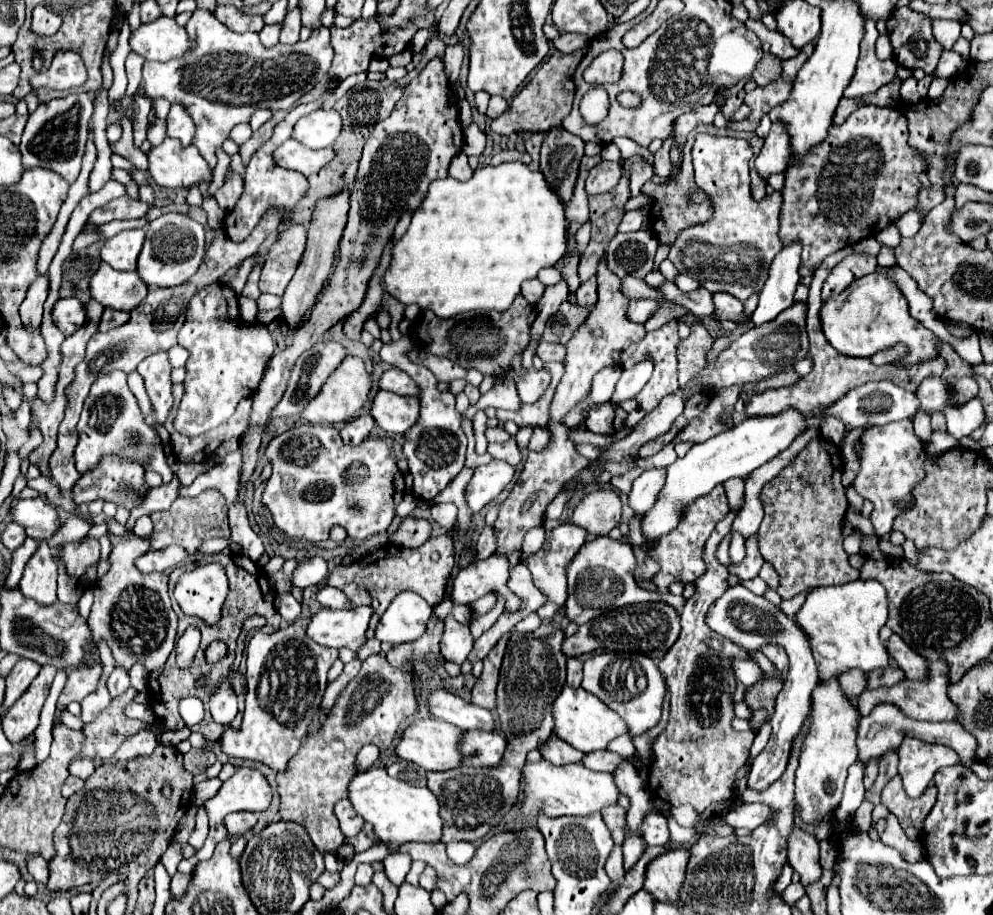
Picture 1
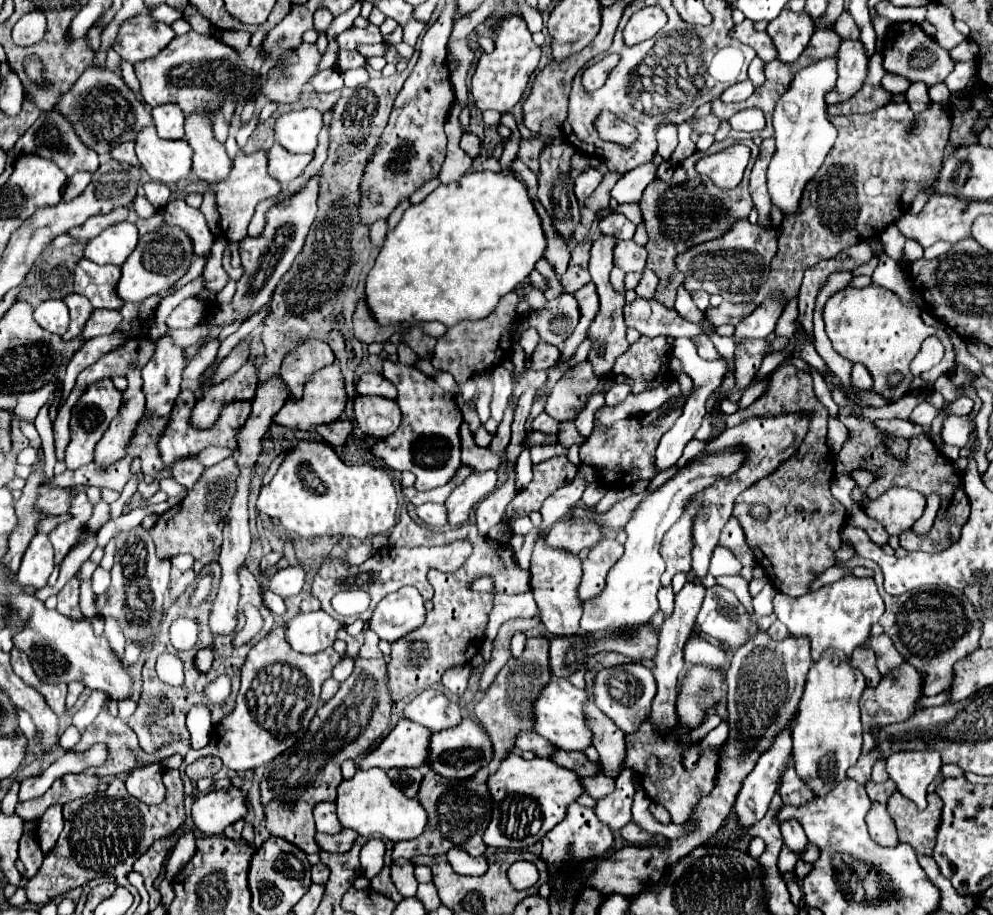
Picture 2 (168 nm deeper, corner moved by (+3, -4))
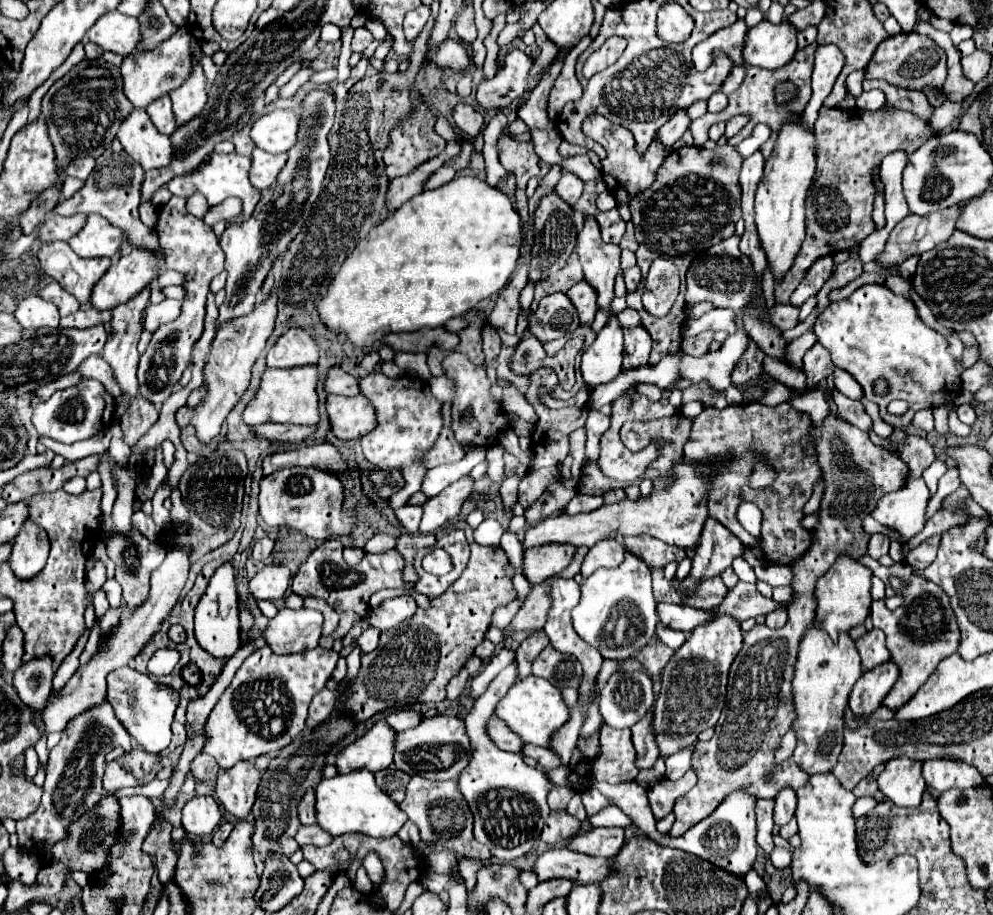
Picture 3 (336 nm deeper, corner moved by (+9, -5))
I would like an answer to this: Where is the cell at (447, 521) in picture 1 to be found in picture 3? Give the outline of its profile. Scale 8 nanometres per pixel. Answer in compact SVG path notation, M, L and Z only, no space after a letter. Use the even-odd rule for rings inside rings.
M403 506L399 510L395 510L399 522L403 524L403 528L409 532L409 534L417 534L419 532L419 524L421 524L421 518L423 518L423 508L421 506Z

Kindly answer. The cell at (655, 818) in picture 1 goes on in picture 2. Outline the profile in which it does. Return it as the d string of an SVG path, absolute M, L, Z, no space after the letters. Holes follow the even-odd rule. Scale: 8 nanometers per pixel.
M627 823L625 827L621 827L619 835L623 837L623 841L627 841L631 845L647 845L653 841L653 837L649 833L645 833L643 829L639 829L635 823Z

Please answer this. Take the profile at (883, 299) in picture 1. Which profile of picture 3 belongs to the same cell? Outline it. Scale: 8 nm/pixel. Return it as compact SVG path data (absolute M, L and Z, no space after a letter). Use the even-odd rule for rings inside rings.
M867 284L857 288L849 298L831 302L815 322L817 342L823 344L837 368L847 370L863 388L865 398L879 404L879 414L895 428L911 424L917 410L935 408L937 404L953 402L961 392L961 366L947 354L945 338L923 324L915 304L909 298L893 294L879 284ZM885 378L889 382L889 394L873 394L873 382ZM891 400L909 402L909 410L903 416L887 412Z

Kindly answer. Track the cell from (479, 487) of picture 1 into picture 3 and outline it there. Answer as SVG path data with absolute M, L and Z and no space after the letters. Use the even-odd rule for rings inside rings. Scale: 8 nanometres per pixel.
M463 476L461 480L453 482L449 488L445 488L441 494L437 494L429 502L425 502L421 532L431 534L437 528L441 528L447 520L457 518L461 512L461 506L469 500L471 492L473 492L473 478Z

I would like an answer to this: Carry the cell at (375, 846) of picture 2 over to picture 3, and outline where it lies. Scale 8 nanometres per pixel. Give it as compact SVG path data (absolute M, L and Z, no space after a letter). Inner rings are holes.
M369 852L365 858L363 858L363 864L361 864L369 876L369 880L373 884L381 884L381 878L383 878L383 864L381 864L381 858L377 856L377 852Z

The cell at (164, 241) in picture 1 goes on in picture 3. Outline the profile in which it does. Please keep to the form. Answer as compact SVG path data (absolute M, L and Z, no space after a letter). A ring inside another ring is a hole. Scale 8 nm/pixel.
M133 248L127 256L121 256L113 266L109 268L109 274L97 282L93 288L93 306L97 310L113 310L119 304L129 302L137 294L141 294L145 288L149 288L165 270L165 252L159 250L147 250L147 248Z

